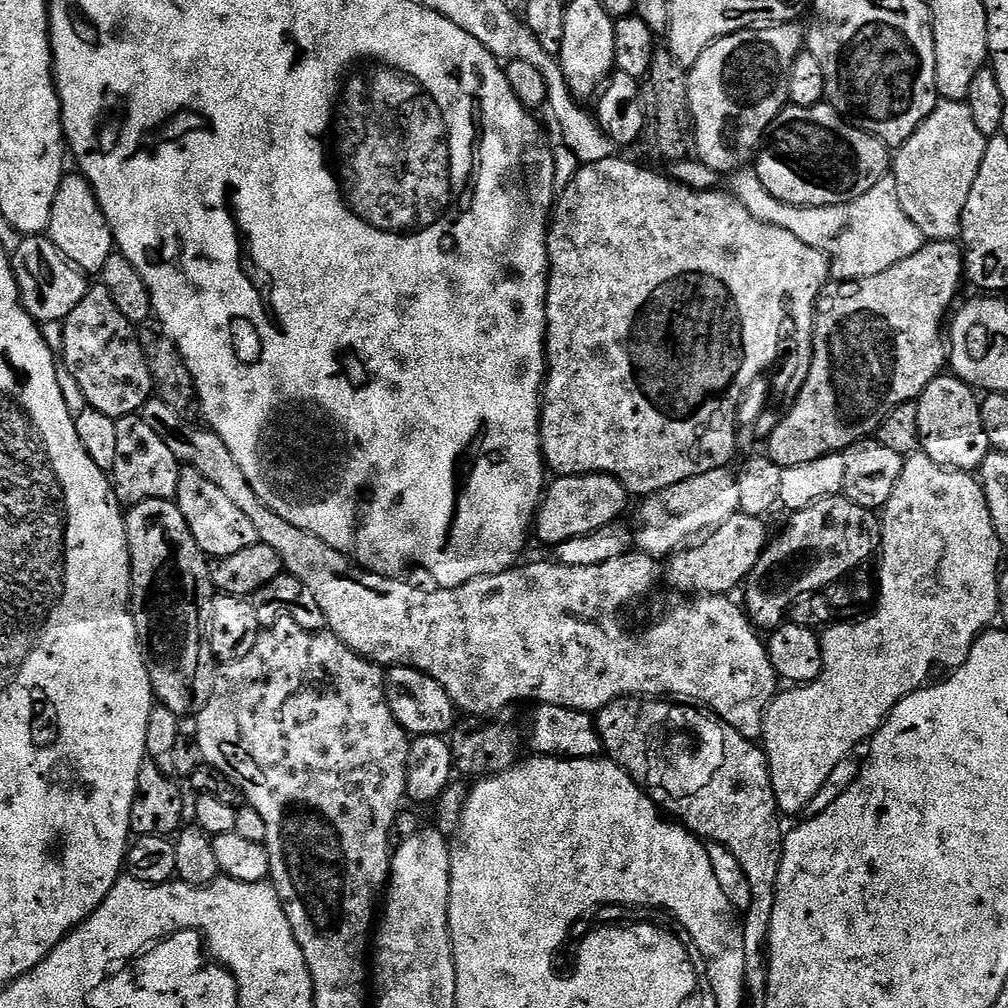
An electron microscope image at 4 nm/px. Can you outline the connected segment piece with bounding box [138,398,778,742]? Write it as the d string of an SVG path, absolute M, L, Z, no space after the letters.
M155 398L148 400L138 414L142 418L142 422L146 422L146 426L150 426L150 430L154 430L154 434L158 434L162 438L162 442L166 442L166 446L170 446L170 451L179 458L181 465L198 470L198 474L202 474L202 478L214 482L214 486L218 486L218 490L224 491L236 503L238 510L242 510L242 514L246 514L246 518L250 518L250 522L254 522L254 530L258 530L260 543L278 550L278 558L282 558L284 563L284 572L287 575L296 576L298 582L302 582L302 586L306 586L306 590L310 590L310 594L314 594L318 606L322 609L327 631L333 632L346 647L353 648L359 656L365 656L374 664L398 668L416 668L422 674L434 678L434 682L438 682L438 686L442 686L442 690L446 690L446 694L450 694L453 704L461 713L484 718L489 714L496 714L492 712L506 707L507 704L514 703L515 700L532 700L531 702L536 704L566 706L579 712L595 714L602 711L614 700L625 698L683 698L693 705L703 706L711 715L726 721L734 730L738 730L740 736L745 736L746 739L753 742L761 739L764 727L764 711L771 704L772 699L778 695L778 687L776 688L778 677L768 657L768 650L761 633L757 631L752 621L749 620L748 613L744 611L743 607L737 601L735 604L734 601L728 600L732 598L727 595L709 596L700 594L692 599L681 599L684 600L681 604L674 605L661 620L654 621L649 628L644 628L641 632L631 632L620 621L620 611L627 604L642 599L656 584L657 561L639 550L630 550L625 556L610 558L610 562L602 562L598 566L566 566L557 562L551 562L551 564L528 564L525 568L523 566L507 568L502 574L490 574L482 578L474 578L457 588L441 588L439 586L432 586L432 589L415 588L414 585L407 584L404 578L379 576L376 572L370 572L367 568L360 567L359 564L353 562L338 550L326 546L326 542L322 542L322 538L314 538L314 534L306 534L306 530L298 530L298 526L290 526L290 522L286 522L286 518L278 518L278 514L274 514L274 510L270 510L270 506L266 506L260 501L258 494L254 494L250 482L246 482L246 474L242 474L242 470L238 470L238 462L234 462L234 454L230 454L230 450L226 450L226 442L222 442L222 438L218 438L218 434L212 431L211 428L201 426L199 423L197 423L198 425L191 424L191 419L179 416L174 410L170 410L170 406L166 406L166 402Z

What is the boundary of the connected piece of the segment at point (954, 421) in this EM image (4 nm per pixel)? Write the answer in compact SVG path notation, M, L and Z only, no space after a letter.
M951 374L936 376L934 382L922 390L920 399L915 401L922 451L943 468L954 468L958 472L979 469L990 451L986 430L982 426L980 401L981 397L972 385L965 384L958 377Z

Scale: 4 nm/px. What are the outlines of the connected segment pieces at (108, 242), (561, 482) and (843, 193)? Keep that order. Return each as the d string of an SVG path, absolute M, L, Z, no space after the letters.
M65 175L58 194L54 194L54 206L50 210L50 226L46 235L81 272L99 274L102 266L106 266L106 258L110 258L114 251L112 231L106 222L106 214L102 214L98 206L90 182L84 176Z
M562 476L549 483L534 521L534 534L539 540L555 546L570 538L590 534L621 519L630 494L612 476Z
M827 103L812 108L785 107L774 118L764 134L763 141L754 157L754 167L762 186L787 204L799 208L825 208L835 204L854 202L867 192L875 193L880 179L890 172L890 149L877 136L857 128Z

